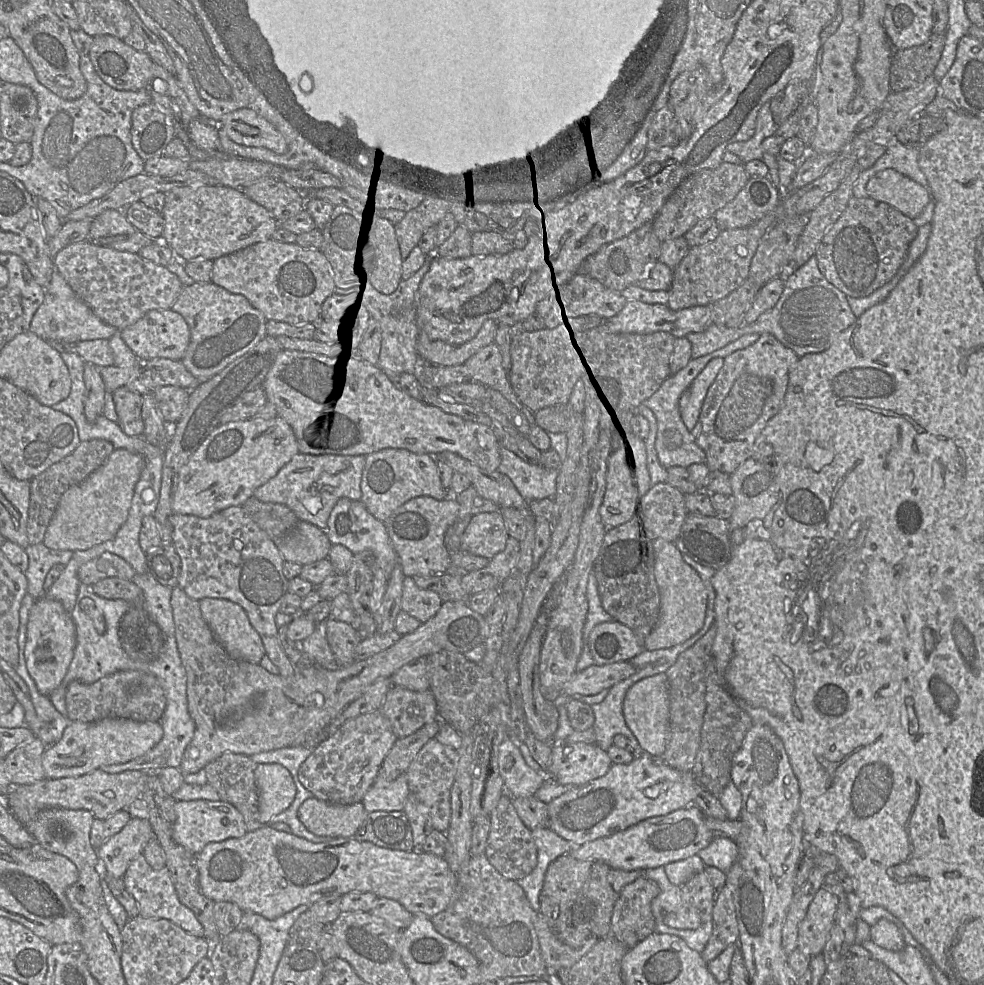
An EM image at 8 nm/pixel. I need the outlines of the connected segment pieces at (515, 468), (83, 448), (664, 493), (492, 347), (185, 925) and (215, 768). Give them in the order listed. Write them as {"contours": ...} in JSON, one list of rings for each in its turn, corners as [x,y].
{"contours":[[[[502,446],[499,451],[501,461],[497,471],[510,478],[526,501],[554,497],[558,469],[528,462]]],[[[104,439],[81,441],[77,448],[31,480],[30,503],[27,520],[27,537],[32,545],[43,543],[45,532],[52,520],[64,492],[73,485],[84,481],[100,468],[115,450],[113,444]]],[[[667,481],[653,484],[634,513],[652,538],[674,542],[688,514],[685,494]]],[[[495,342],[481,348],[464,364],[469,380],[478,382],[500,392],[527,419],[530,426],[535,425],[534,413],[524,406],[515,395],[508,373],[502,365],[502,356]]],[[[140,854],[128,865],[123,880],[126,890],[138,904],[140,916],[167,919],[193,936],[204,937],[204,929],[195,914],[180,902],[167,867],[155,870],[148,864],[144,855]]],[[[227,752],[204,767],[208,783],[217,791],[220,800],[230,803],[242,814],[248,832],[267,825],[260,821],[259,796],[255,781],[257,765],[250,756]]]]}

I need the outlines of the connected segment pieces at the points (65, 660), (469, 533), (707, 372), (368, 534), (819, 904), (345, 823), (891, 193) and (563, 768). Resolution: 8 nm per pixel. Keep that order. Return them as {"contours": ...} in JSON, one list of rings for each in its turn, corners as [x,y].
{"contours":[[[[46,595],[36,599],[29,612],[24,654],[27,670],[42,695],[49,697],[63,681],[73,659],[75,645],[75,624],[63,605]]],[[[500,511],[478,513],[472,516],[463,531],[460,548],[490,559],[505,548],[508,537]]],[[[721,357],[710,360],[688,389],[681,395],[679,410],[682,421],[689,431],[696,425],[707,391],[723,364],[724,358]]],[[[341,498],[334,506],[325,531],[332,545],[346,546],[353,554],[370,550],[375,555],[379,566],[390,576],[396,566],[399,565],[399,557],[391,543],[385,524],[375,518],[365,507],[361,500]]],[[[825,888],[819,889],[808,907],[798,931],[798,949],[809,957],[822,954],[835,925],[838,898]]],[[[311,797],[298,808],[298,818],[317,836],[352,838],[367,816],[361,802],[336,804]]],[[[890,168],[870,178],[866,192],[868,197],[889,204],[912,220],[922,213],[930,201],[925,187]]],[[[552,740],[547,776],[562,785],[579,786],[604,776],[611,765],[607,751],[595,743]]]]}

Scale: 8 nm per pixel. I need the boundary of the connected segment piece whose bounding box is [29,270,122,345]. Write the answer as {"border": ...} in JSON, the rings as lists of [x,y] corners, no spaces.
{"border":[[[54,270],[50,284],[45,289],[45,299],[36,311],[29,331],[46,341],[56,340],[75,345],[85,340],[109,340],[115,333],[122,330],[98,318],[91,308],[76,295],[61,274]]]}

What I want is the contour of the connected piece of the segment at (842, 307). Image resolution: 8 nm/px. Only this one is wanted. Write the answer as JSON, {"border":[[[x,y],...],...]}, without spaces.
{"border":[[[812,256],[804,265],[786,274],[784,289],[775,306],[750,324],[730,328],[716,323],[702,332],[691,332],[686,335],[691,342],[691,358],[698,358],[718,350],[746,334],[771,334],[784,346],[793,350],[800,358],[809,353],[822,352],[828,349],[838,336],[857,317],[853,314],[847,297],[826,280],[818,267],[816,256]]]}

